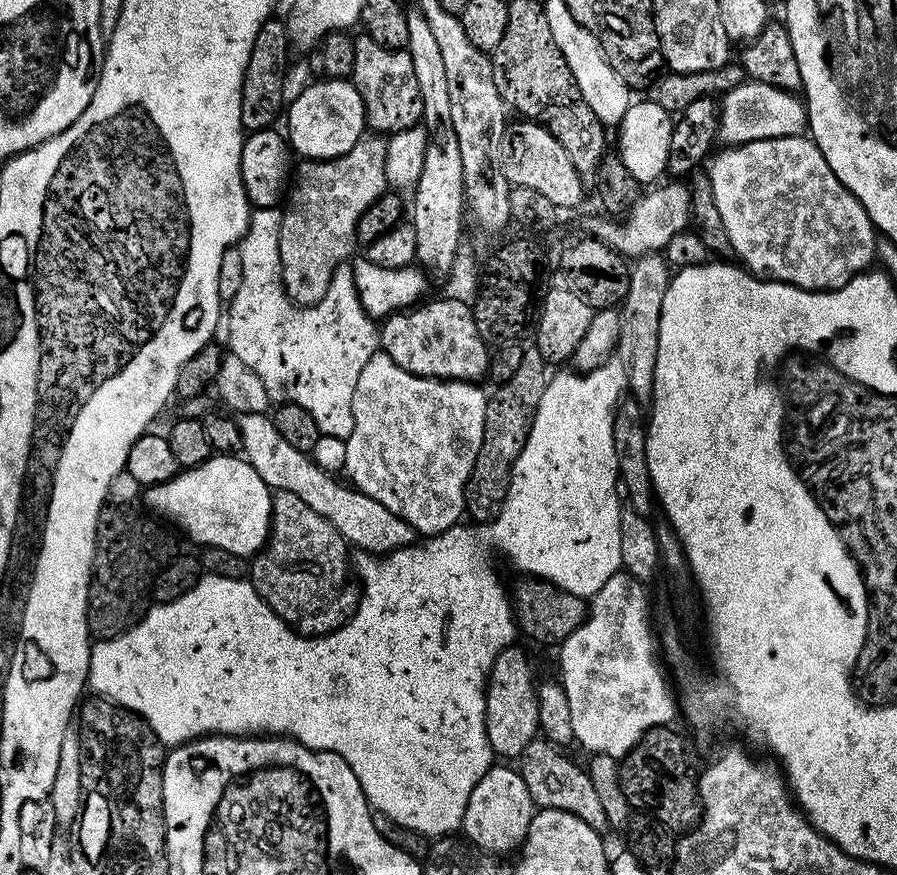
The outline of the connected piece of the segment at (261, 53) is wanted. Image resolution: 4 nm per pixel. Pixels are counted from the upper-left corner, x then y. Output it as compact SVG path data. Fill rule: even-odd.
M269 18L263 26L258 30L258 38L254 38L254 46L250 50L250 58L248 59L248 65L244 71L244 81L242 82L242 126L244 127L245 133L254 133L262 131L264 129L271 129L276 123L275 120L281 119L282 113L286 108L286 96L284 100L284 75L288 72L288 44L290 48L290 37L288 34L288 25L283 19L276 20L277 18Z

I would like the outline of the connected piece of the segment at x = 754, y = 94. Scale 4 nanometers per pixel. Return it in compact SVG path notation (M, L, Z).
M748 80L721 97L717 139L727 147L736 147L748 141L803 135L807 124L807 107L795 93Z

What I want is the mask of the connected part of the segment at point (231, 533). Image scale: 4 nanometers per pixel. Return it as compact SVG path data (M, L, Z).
M216 454L197 468L177 472L166 482L147 485L142 492L142 503L149 513L165 516L170 523L177 524L194 543L221 548L232 556L251 558L268 543L268 530L272 527L272 497L268 484L262 482L258 470L254 470L247 460L236 454Z

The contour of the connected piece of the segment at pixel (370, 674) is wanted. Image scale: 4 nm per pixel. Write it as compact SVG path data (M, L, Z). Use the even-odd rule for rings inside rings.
M609 358L596 369L571 371L560 372L557 376L555 373L549 379L546 390L538 402L538 410L534 414L534 422L526 438L526 446L522 446L522 454L518 454L512 467L508 493L500 504L496 519L487 526L472 526L476 528L467 528L467 523L461 522L444 532L439 532L437 536L427 537L423 542L413 542L406 548L393 548L383 555L373 554L368 550L361 551L357 555L360 557L357 560L355 557L354 560L360 602L354 615L341 628L335 628L324 636L302 636L290 628L282 618L278 618L278 614L274 614L271 606L256 593L256 589L247 579L235 580L232 576L204 574L190 591L180 592L177 600L172 600L169 604L160 604L157 608L150 609L144 617L141 615L128 631L111 638L97 639L92 644L87 687L91 691L93 688L96 691L93 693L97 697L110 700L142 717L147 724L152 725L152 733L165 746L186 744L190 740L213 734L247 737L253 734L271 734L297 740L302 746L313 748L315 752L333 752L345 760L350 770L354 770L354 778L358 778L358 786L362 786L369 805L375 811L386 814L386 818L398 822L398 826L406 826L429 838L459 833L474 786L478 786L478 782L494 764L494 753L486 738L484 694L488 687L488 675L492 673L492 667L500 653L505 648L513 647L515 640L512 639L518 636L518 625L509 593L506 588L504 592L504 584L492 565L492 548L497 548L510 563L516 564L520 574L549 580L550 583L585 598L591 598L598 590L602 590L602 586L606 586L606 582L610 582L613 574L622 568L622 541L618 535L622 492L618 487L620 467L614 450L614 414L628 386L626 370L620 360Z

